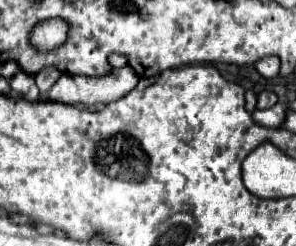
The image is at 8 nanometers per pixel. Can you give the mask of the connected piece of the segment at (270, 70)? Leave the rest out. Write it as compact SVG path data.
M264 57L264 59L260 59L254 67L256 67L256 71L258 71L262 77L272 79L272 77L278 77L280 61L278 61L278 57Z

